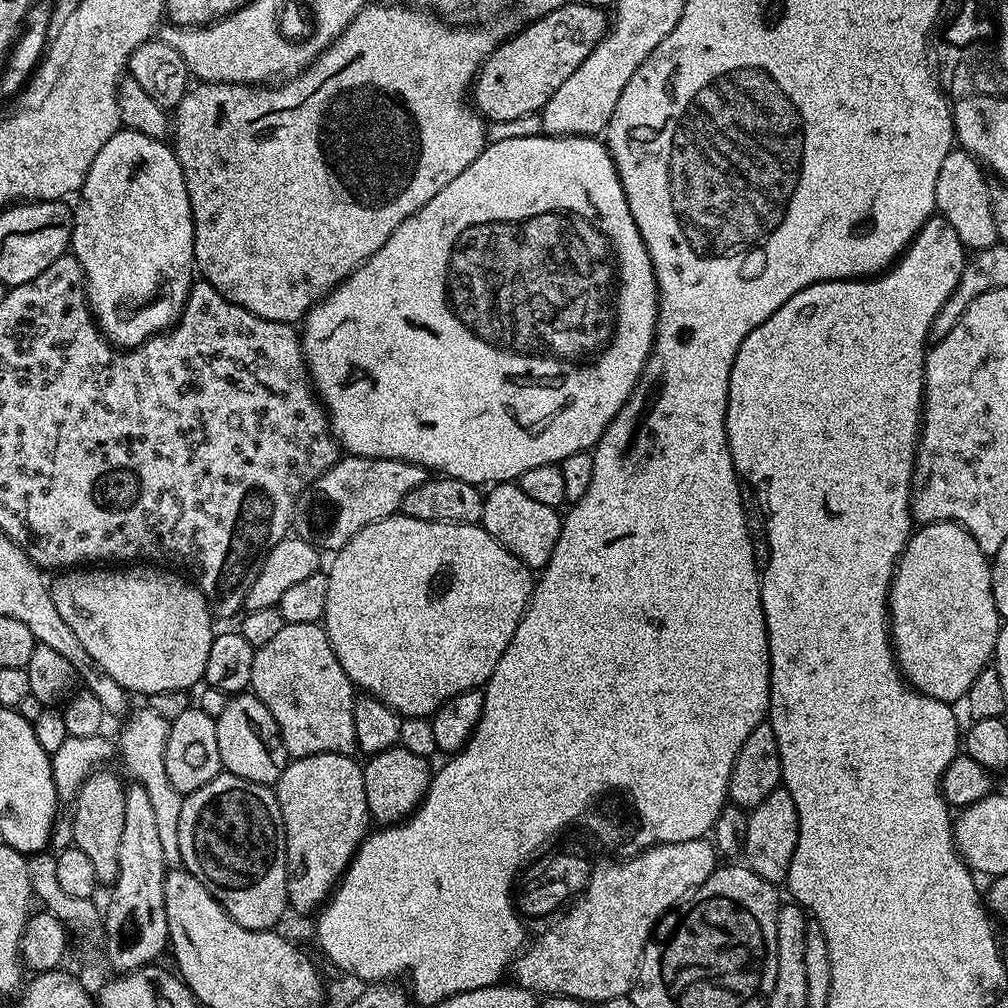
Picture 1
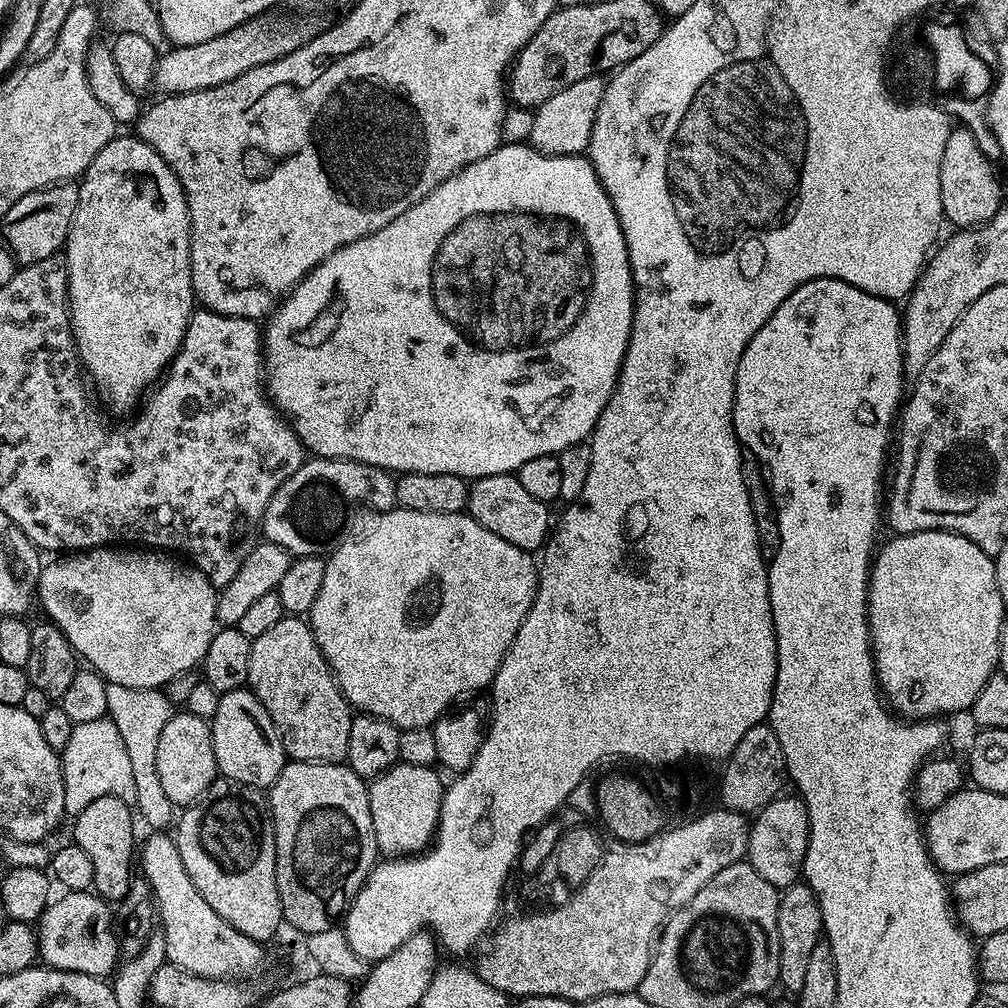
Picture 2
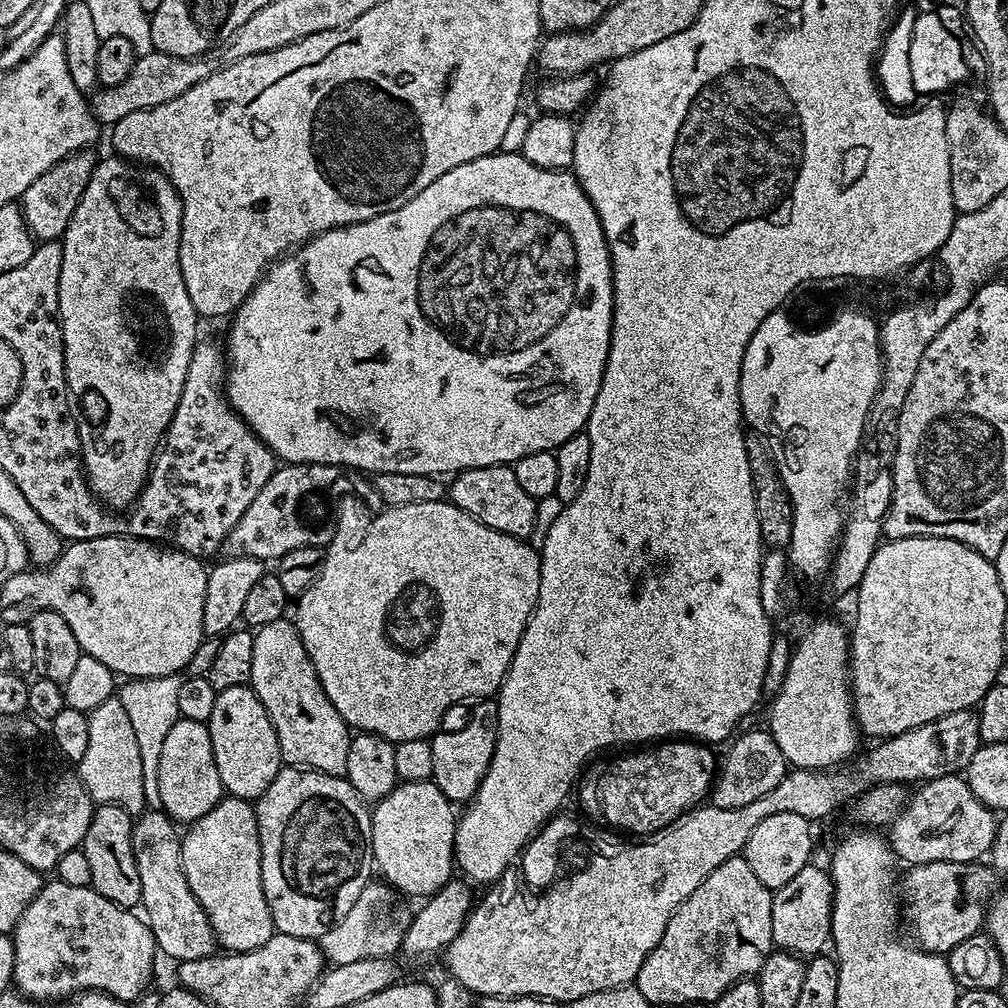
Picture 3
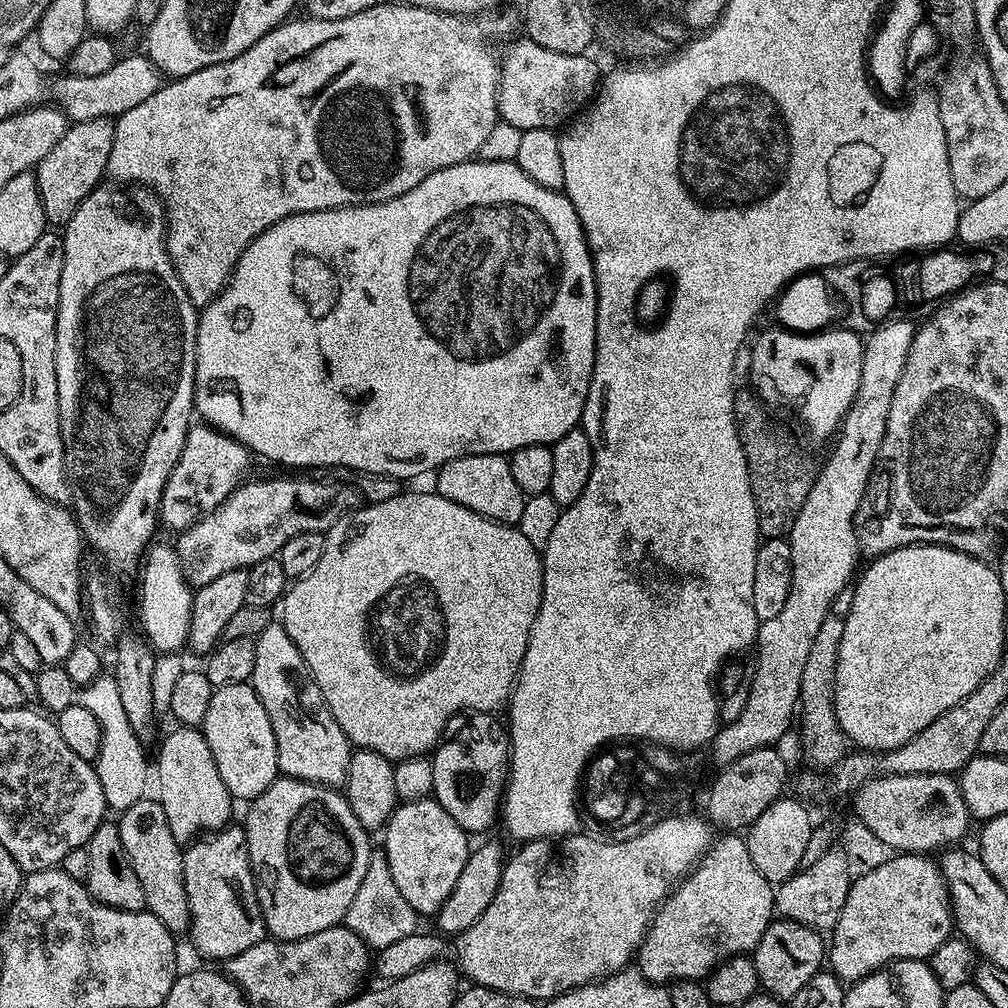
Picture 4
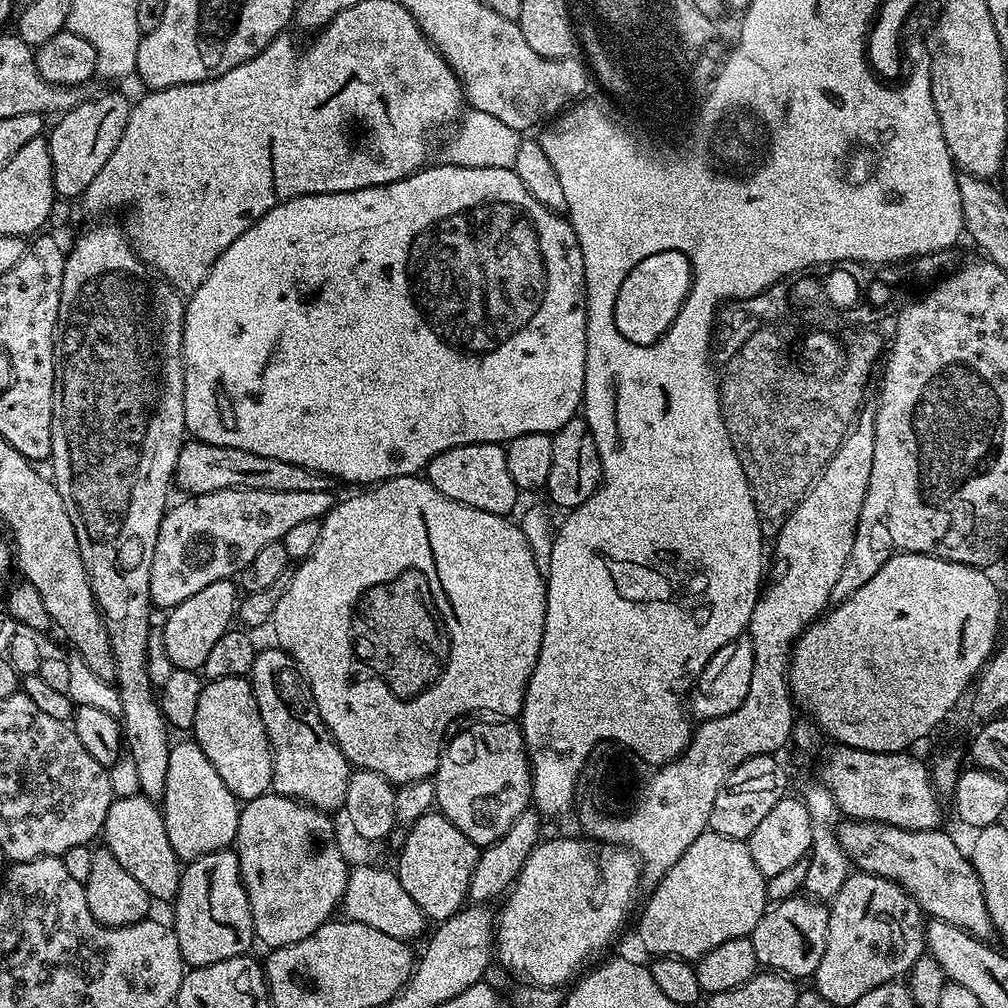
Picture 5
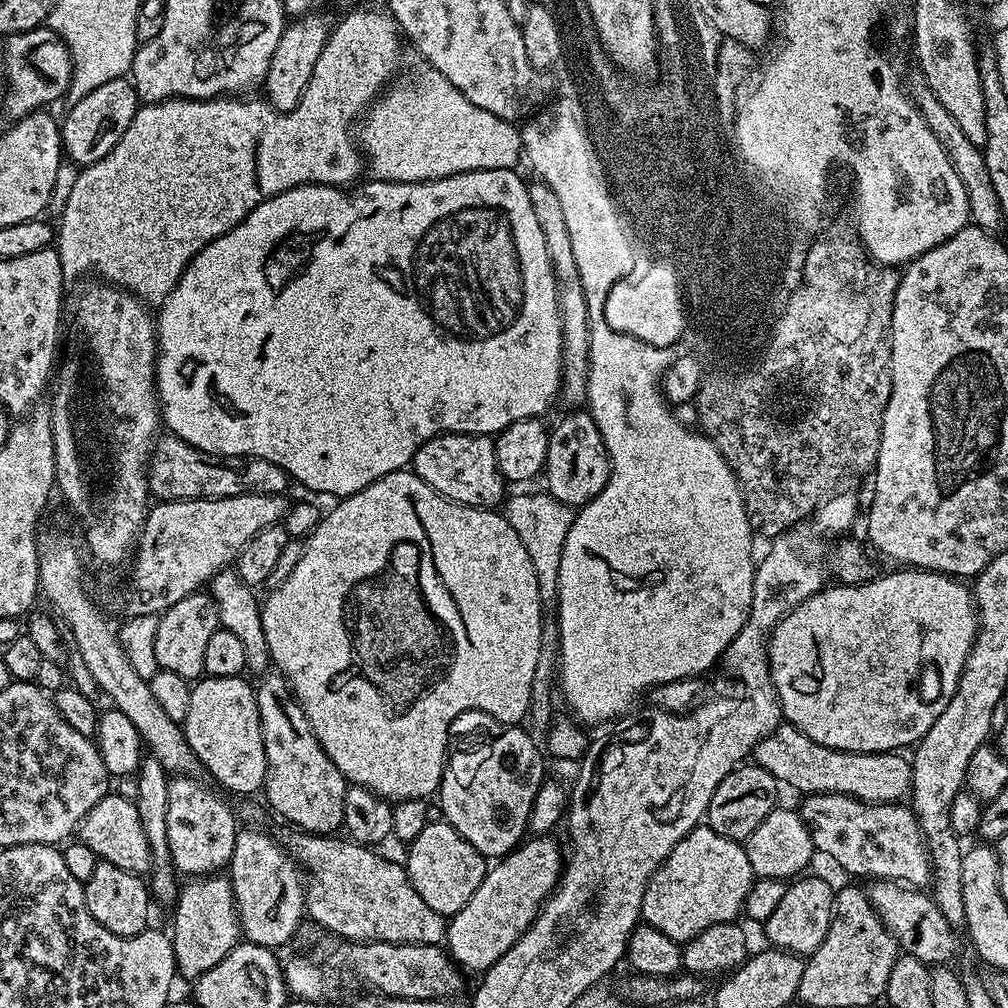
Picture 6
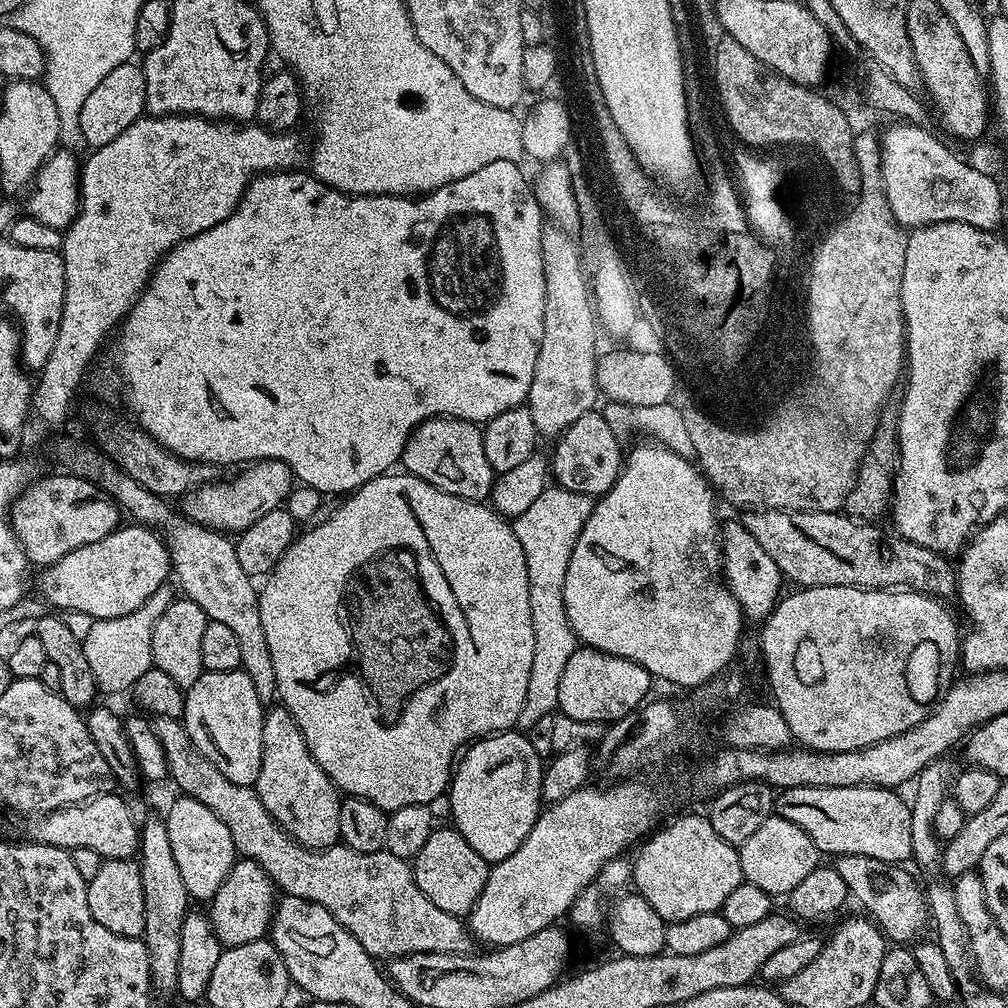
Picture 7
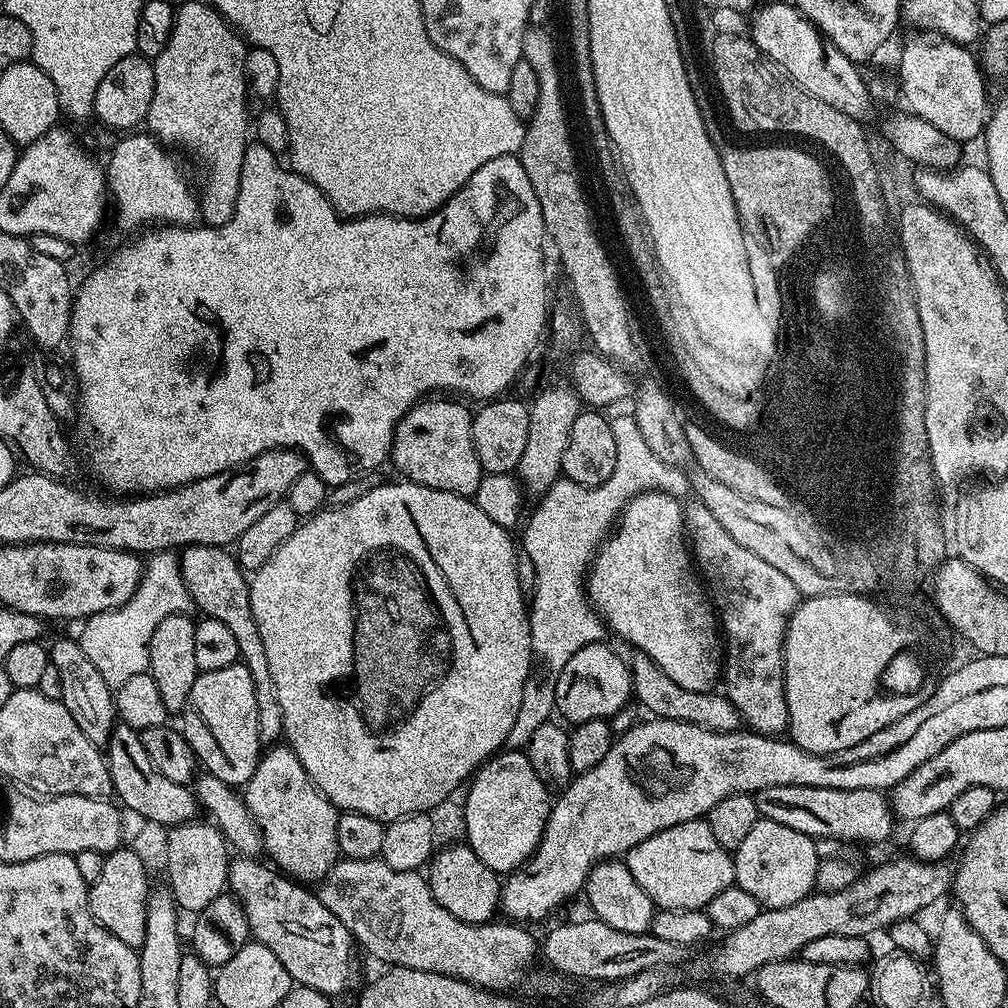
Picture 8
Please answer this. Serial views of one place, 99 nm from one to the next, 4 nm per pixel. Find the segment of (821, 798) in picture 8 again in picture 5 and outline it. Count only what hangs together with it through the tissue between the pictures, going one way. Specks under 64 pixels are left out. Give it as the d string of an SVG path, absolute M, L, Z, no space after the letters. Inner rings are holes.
M847 818L841 819L835 829L842 850L859 871L893 880L920 903L931 919L950 922L982 941L993 935L982 882L978 882L978 874L965 849L963 852L952 841L950 833L940 828L915 832L873 820Z

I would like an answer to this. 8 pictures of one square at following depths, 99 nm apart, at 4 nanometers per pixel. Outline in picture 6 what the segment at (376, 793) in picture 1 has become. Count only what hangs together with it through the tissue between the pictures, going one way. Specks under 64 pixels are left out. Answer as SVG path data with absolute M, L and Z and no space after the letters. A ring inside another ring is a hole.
M430 822L418 838L410 841L406 867L410 882L414 890L418 890L422 902L426 902L430 910L438 910L438 914L450 918L474 898L474 890L482 886L482 878L488 873L490 864L483 854L470 846L470 842L466 842L466 838L462 838L462 834L458 834L458 830L454 830L454 826L439 823Z

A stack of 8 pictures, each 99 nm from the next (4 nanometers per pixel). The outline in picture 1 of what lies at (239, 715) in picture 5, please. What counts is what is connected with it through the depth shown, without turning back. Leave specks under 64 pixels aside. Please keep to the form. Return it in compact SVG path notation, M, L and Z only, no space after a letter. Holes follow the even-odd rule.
M236 694L231 697L220 716L215 717L218 734L218 754L223 771L249 780L255 784L275 785L284 767L290 762L278 722L266 710L266 706L251 694Z

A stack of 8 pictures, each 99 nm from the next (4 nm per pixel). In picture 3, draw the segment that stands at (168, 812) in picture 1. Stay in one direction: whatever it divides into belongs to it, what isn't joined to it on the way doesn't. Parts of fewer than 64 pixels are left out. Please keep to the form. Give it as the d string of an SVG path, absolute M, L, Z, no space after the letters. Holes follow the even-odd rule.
M172 675L166 677L146 677L144 679L129 679L128 684L119 689L118 699L126 708L130 718L130 726L134 730L134 739L138 741L138 754L142 754L142 782L146 790L146 805L156 806L160 803L158 794L158 758L164 756L166 734L170 734L170 726L181 719L178 710L178 686L181 677Z

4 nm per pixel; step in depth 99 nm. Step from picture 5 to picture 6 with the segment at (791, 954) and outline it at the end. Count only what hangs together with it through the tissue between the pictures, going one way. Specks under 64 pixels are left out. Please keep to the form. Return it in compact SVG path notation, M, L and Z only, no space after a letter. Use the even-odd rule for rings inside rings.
M801 875L789 883L782 902L775 908L774 914L770 914L770 918L762 924L765 934L768 935L767 943L771 947L792 952L801 958L811 957L818 950L818 946L822 946L826 930L830 930L832 909L836 906L836 892L831 882L820 876L808 875Z

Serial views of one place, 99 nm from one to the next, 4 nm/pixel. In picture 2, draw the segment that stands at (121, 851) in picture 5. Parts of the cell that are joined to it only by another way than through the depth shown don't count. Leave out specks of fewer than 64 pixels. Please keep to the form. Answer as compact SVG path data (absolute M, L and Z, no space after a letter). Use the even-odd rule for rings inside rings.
M156 830L148 841L143 841L138 852L142 864L143 879L152 887L152 899L160 914L160 929L164 931L167 963L211 980L243 981L243 976L252 976L264 964L265 945L254 938L246 938L226 918L214 914L214 909L194 886L186 866L182 866L182 854L178 854L175 839L167 831Z

